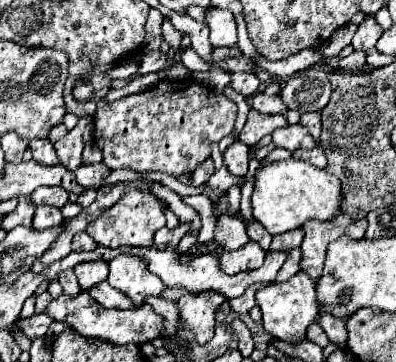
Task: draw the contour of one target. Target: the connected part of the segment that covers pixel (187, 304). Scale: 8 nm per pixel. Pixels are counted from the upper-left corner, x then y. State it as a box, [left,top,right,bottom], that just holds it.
[178,294,226,346]

